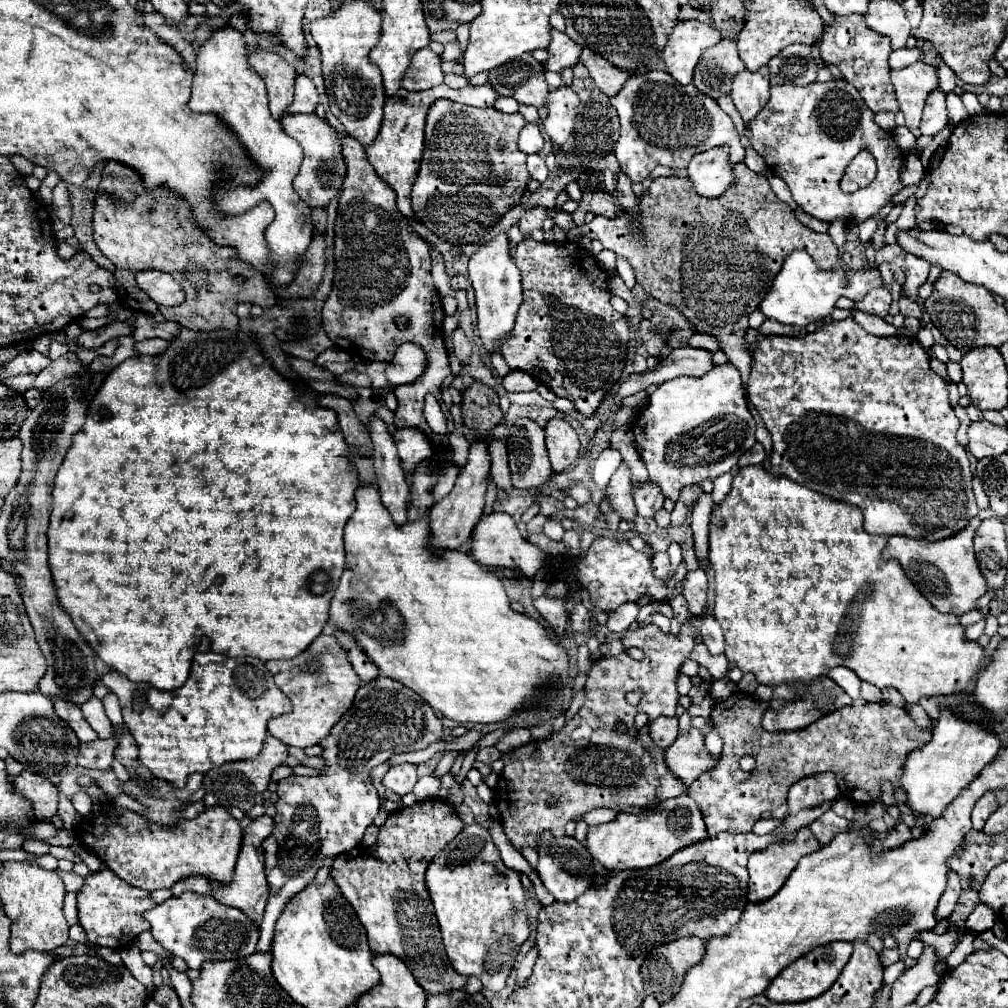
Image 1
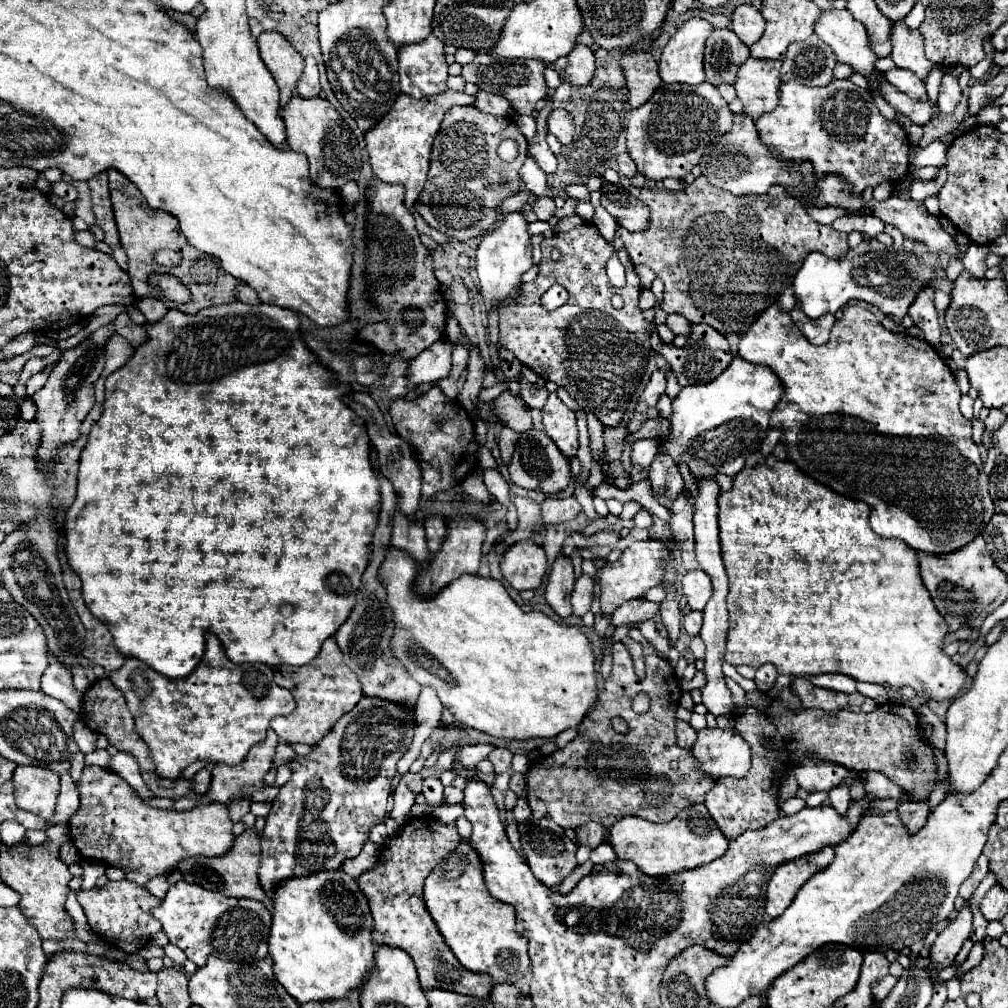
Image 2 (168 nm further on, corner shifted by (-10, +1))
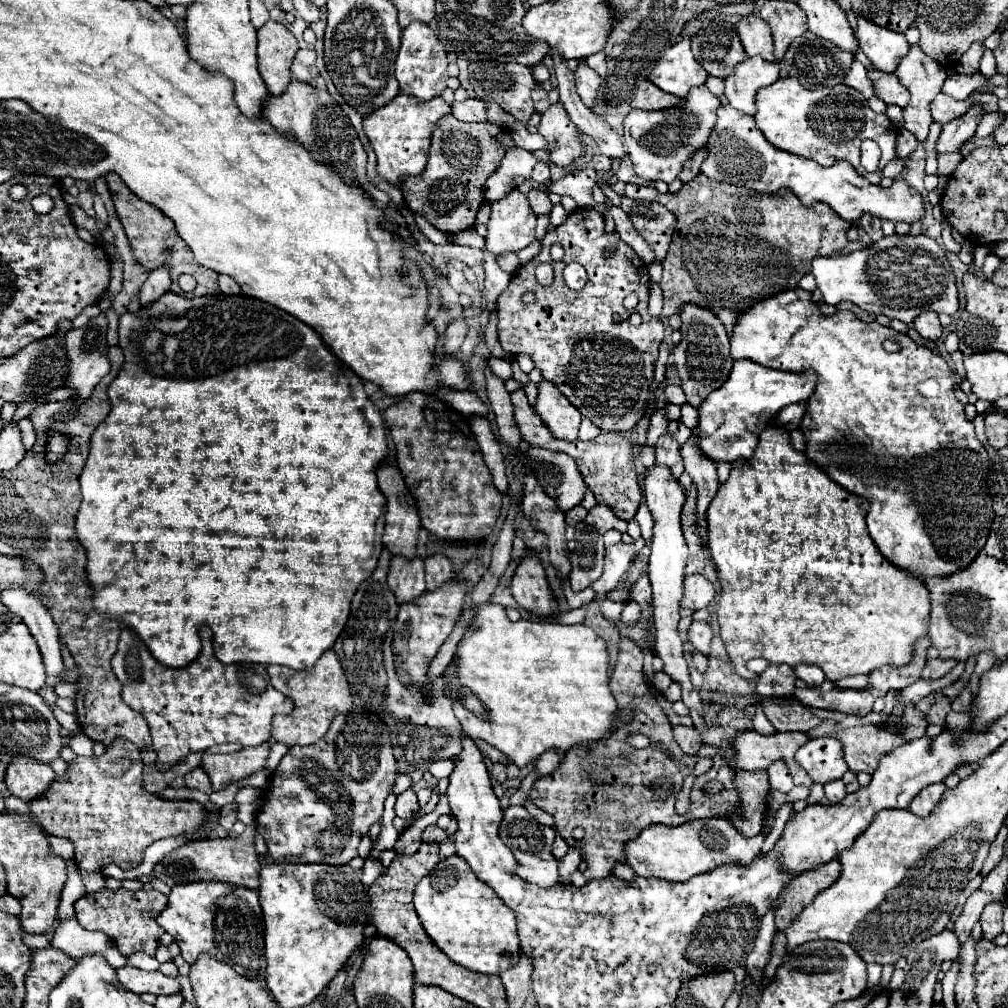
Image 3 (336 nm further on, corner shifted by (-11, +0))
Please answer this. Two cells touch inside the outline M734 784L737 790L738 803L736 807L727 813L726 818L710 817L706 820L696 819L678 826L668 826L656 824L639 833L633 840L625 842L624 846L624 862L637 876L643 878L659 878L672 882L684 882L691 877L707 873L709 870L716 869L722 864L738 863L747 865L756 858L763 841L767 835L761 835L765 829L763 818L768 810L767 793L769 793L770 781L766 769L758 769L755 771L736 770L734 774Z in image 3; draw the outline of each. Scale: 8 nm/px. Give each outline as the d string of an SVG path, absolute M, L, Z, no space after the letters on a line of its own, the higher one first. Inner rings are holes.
M735 769L734 784L738 803L727 813L726 819L743 838L753 838L765 829L763 818L768 810L767 793L771 789L769 775L766 769Z
M723 817L696 819L678 826L656 824L625 842L623 863L643 878L684 882L722 864L750 864L761 851L765 837L767 835L759 833L753 838L743 838L733 824Z

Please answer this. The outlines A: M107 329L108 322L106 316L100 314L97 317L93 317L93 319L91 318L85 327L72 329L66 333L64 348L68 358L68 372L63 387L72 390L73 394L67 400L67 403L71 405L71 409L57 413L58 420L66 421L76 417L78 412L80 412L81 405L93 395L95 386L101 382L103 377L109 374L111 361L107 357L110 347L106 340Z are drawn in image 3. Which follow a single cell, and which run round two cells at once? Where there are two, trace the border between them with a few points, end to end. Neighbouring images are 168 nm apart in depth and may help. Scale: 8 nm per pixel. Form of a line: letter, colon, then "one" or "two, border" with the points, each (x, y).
A: one

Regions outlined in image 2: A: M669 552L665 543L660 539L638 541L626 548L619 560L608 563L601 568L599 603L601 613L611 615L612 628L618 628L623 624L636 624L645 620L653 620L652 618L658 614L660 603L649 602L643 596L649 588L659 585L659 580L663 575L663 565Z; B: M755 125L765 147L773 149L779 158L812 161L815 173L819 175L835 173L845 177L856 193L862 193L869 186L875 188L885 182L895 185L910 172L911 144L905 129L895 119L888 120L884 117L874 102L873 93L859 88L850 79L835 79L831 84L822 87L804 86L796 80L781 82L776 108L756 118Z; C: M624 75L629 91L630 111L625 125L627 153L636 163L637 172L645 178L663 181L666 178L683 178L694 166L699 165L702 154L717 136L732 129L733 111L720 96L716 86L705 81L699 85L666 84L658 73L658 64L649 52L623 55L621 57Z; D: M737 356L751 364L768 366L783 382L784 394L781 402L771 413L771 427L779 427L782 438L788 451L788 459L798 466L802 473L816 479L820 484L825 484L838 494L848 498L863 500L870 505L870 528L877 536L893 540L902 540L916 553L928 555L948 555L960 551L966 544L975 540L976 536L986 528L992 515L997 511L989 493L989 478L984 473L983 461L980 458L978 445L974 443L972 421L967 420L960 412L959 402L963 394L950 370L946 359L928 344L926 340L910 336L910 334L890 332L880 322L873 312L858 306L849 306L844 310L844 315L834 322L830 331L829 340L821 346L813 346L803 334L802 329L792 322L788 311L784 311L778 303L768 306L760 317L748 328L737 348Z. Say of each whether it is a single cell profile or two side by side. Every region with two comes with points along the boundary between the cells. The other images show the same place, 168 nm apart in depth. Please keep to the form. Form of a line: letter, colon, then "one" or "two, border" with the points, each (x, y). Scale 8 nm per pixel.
A: two, border (642, 598), (628, 599), (610, 614)
B: one
C: two, border (663, 83), (649, 99), (633, 109)
D: one

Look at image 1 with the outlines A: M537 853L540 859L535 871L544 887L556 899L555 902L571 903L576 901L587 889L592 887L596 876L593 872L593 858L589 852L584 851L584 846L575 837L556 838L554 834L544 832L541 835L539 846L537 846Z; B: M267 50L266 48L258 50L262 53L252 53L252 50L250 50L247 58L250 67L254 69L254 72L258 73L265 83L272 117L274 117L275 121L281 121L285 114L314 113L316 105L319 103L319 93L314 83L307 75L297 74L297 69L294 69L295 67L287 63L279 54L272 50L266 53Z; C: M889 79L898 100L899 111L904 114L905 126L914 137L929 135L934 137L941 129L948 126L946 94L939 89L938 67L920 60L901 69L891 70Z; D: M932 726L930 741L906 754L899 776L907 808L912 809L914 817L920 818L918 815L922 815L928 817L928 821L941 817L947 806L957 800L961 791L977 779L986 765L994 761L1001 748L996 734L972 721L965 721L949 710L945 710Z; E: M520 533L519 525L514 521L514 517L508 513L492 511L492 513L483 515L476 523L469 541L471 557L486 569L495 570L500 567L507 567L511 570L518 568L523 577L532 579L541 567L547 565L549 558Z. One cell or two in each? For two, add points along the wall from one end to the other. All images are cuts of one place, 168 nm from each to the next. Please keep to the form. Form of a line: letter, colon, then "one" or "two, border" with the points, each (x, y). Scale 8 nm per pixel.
A: one
B: two, border (297, 74), (294, 78), (293, 98), (286, 110), (287, 113)
C: two, border (938, 88), (925, 99), (918, 125), (921, 134)
D: one
E: one

